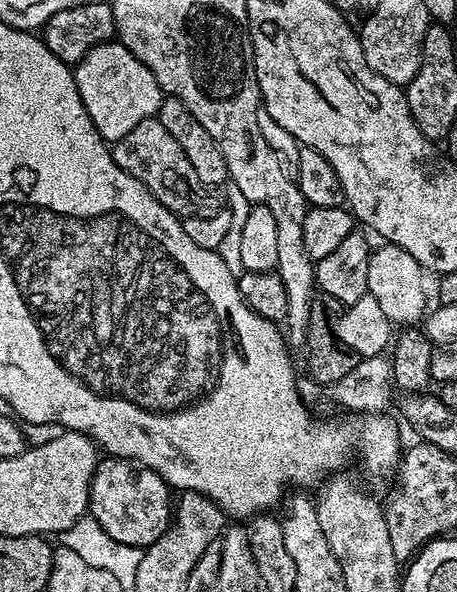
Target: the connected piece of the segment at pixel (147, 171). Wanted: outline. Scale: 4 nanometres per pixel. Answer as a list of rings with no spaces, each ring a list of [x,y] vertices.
[[[158,117],[141,120],[141,124],[137,124],[137,128],[129,132],[129,136],[111,146],[111,155],[121,169],[129,172],[129,176],[145,184],[145,188],[149,188],[149,192],[153,192],[157,200],[168,204],[174,203],[175,197],[183,202],[194,200],[197,183],[193,168],[189,160],[185,160],[181,144],[177,144],[177,140],[173,140],[169,132],[165,132],[165,124],[161,124]]]

